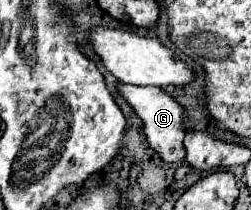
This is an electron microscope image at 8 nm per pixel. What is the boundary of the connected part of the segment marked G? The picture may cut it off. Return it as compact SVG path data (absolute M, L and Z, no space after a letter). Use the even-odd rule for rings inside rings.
M119 84L119 92L125 96L125 100L133 106L137 116L143 120L143 130L147 134L149 146L161 154L161 158L169 164L181 162L185 158L185 146L183 138L187 134L185 128L185 106L181 106L171 94L167 94L163 88L157 86L131 86L131 84Z

